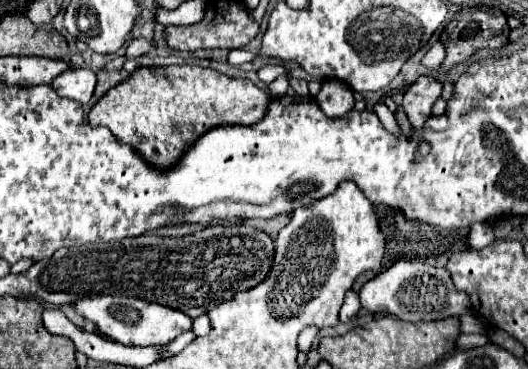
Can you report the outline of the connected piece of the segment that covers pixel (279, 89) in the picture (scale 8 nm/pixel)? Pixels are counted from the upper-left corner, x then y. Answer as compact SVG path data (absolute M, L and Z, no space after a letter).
M286 75L278 77L276 81L272 81L272 83L268 85L268 93L270 93L272 97L280 97L280 95L284 95L286 89L288 89L288 77L286 77Z

